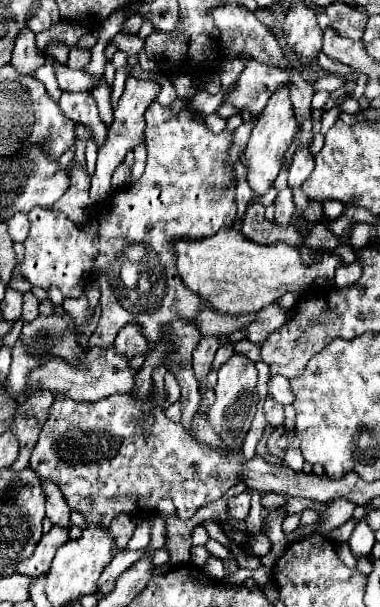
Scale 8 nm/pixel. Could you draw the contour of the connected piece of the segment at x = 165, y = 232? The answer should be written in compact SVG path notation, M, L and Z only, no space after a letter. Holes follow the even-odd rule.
M157 100L149 106L145 120L145 174L139 182L129 184L129 192L115 194L114 202L110 202L112 208L107 212L96 212L85 228L75 226L63 212L53 208L37 206L29 212L31 232L23 242L25 258L21 274L31 286L43 290L59 288L65 298L77 298L83 294L79 284L83 276L97 276L101 280L101 320L89 346L111 346L119 330L127 324L137 324L145 338L157 344L161 328L173 318L193 320L205 308L205 300L181 282L169 242L173 238L213 236L222 228L231 227L237 218L237 176L229 160L231 132L213 134L187 110L179 118L173 118L171 108L161 106ZM133 244L147 246L159 256L159 276L151 274L151 282L139 282L131 290L123 284L119 266Z

